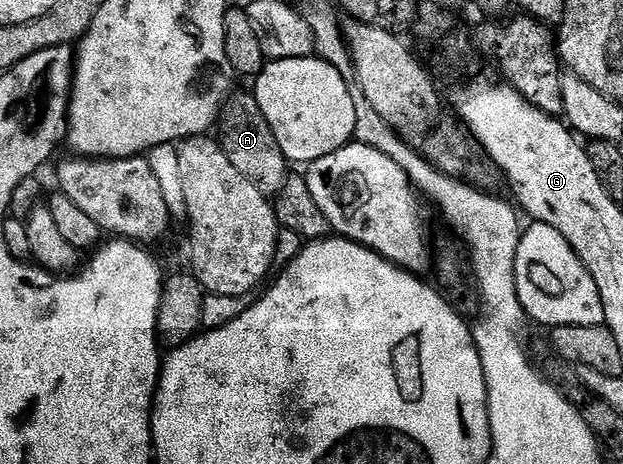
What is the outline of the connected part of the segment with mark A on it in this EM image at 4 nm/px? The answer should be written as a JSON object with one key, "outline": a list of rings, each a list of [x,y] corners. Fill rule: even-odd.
{"outline":[[[253,92],[237,93],[226,98],[216,126],[224,155],[228,155],[232,167],[236,167],[236,171],[240,171],[240,175],[244,175],[244,179],[248,179],[248,183],[255,185],[261,193],[278,195],[288,176],[284,151],[280,151],[280,143],[276,143],[276,135],[272,135],[272,127],[268,127],[268,119],[264,119],[264,111],[260,111]]]}

